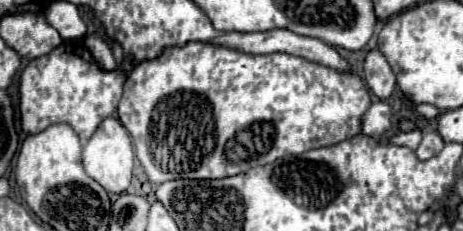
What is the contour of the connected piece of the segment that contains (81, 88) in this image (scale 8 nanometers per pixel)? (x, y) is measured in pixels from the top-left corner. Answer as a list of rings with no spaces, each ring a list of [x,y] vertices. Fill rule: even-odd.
[[[66,42],[54,48],[50,54],[34,58],[20,76],[22,130],[26,134],[36,134],[52,124],[64,122],[72,126],[82,144],[86,144],[100,122],[116,112],[124,82],[132,68],[134,62],[130,56],[126,56],[114,70],[100,68],[82,42]]]

